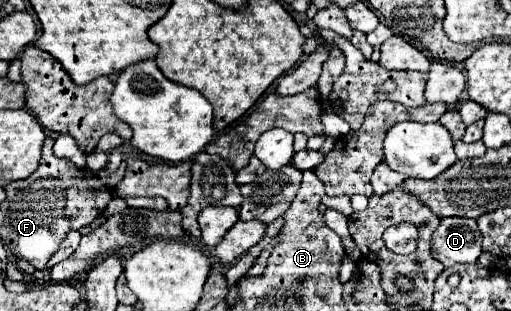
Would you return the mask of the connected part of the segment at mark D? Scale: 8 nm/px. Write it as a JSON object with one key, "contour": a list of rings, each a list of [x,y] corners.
{"contour":[[[443,218],[431,240],[431,254],[445,268],[467,262],[475,264],[481,256],[482,235],[471,218]]]}

